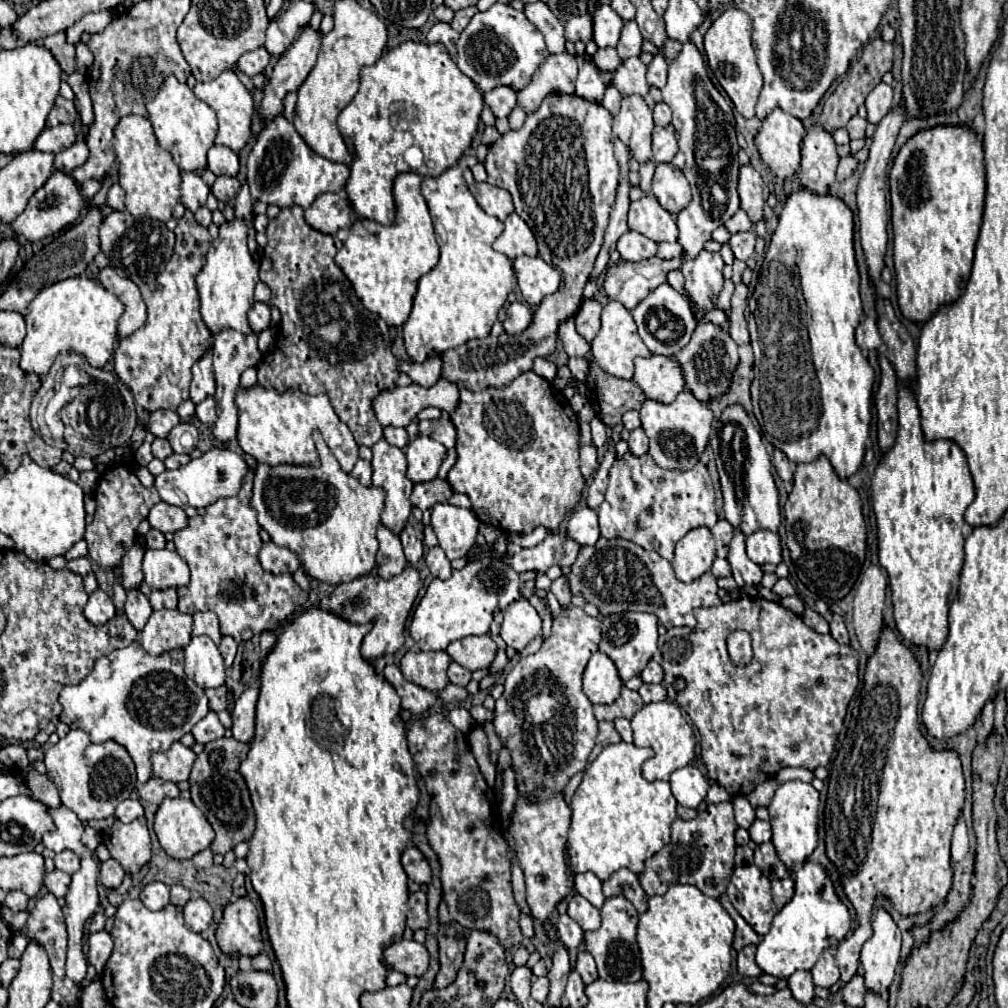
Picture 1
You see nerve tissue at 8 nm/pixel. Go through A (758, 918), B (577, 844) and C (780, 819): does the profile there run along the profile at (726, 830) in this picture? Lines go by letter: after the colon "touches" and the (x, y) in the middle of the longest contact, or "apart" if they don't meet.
A: touches (729, 879)
B: touches (660, 848)
C: apart

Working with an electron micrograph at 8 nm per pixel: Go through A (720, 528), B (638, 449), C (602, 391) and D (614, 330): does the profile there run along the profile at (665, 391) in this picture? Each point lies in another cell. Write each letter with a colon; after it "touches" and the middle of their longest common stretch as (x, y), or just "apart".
A: apart
B: apart
C: touches (639, 387)
D: touches (634, 360)

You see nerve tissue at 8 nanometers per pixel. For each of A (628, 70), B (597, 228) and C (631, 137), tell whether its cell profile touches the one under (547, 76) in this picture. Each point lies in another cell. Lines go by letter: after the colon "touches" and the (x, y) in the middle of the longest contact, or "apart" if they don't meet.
A: apart
B: touches (549, 95)
C: apart

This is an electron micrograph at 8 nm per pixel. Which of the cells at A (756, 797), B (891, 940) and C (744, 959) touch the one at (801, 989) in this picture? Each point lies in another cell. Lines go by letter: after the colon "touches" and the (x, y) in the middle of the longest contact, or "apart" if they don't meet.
A: apart
B: apart
C: apart

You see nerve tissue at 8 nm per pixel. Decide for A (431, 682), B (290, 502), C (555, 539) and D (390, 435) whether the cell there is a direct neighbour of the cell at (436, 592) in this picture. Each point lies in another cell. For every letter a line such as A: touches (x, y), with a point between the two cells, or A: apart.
A: touches (430, 650)
B: apart
C: touches (510, 567)
D: apart

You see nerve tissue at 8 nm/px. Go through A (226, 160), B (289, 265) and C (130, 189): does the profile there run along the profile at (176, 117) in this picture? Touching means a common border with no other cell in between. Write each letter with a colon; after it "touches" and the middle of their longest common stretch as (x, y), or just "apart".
A: touches (207, 157)
B: apart
C: touches (163, 147)

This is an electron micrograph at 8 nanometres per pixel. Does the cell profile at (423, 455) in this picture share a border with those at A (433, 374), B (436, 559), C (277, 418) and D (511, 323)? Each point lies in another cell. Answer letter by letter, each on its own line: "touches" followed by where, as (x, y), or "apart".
A: apart
B: apart
C: apart
D: apart

